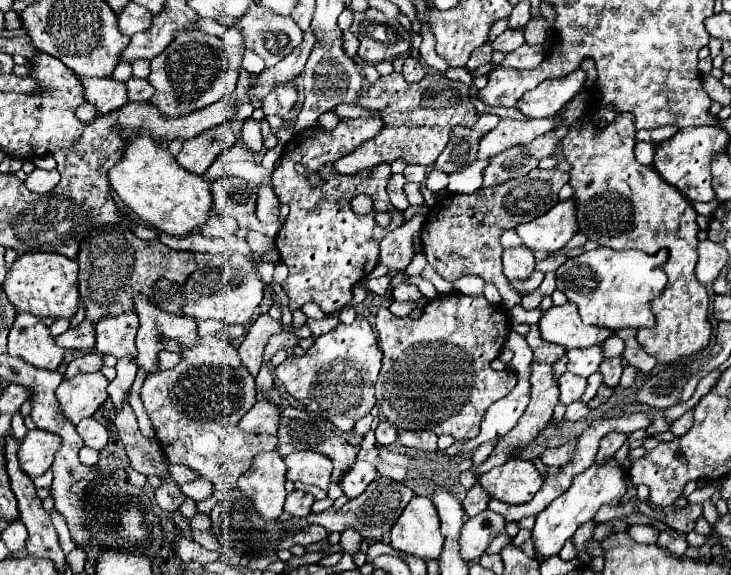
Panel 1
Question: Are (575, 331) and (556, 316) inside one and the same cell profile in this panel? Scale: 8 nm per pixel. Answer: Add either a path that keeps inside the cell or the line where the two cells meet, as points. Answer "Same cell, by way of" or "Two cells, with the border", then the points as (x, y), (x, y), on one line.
Same cell, by way of (568, 320)

